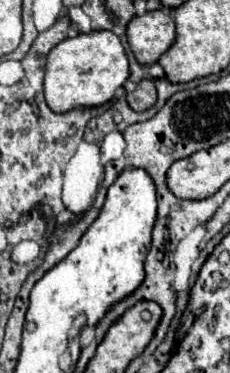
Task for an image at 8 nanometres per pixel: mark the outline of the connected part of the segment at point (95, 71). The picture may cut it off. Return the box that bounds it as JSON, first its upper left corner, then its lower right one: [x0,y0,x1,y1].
[44,31,130,113]

